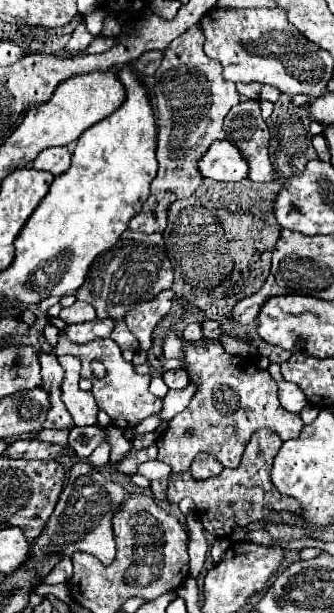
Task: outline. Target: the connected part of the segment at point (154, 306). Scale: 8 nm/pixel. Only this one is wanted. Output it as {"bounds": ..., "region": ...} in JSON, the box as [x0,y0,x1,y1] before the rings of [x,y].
{"bounds":[125,289,173,351],"region":[[[167,289],[167,291],[161,291],[161,295],[157,295],[157,299],[133,305],[125,313],[125,323],[127,323],[129,331],[135,335],[135,339],[139,341],[141,349],[145,349],[145,351],[151,349],[151,345],[153,345],[151,333],[153,333],[155,325],[169,313],[171,301],[173,301],[173,291]]]}

